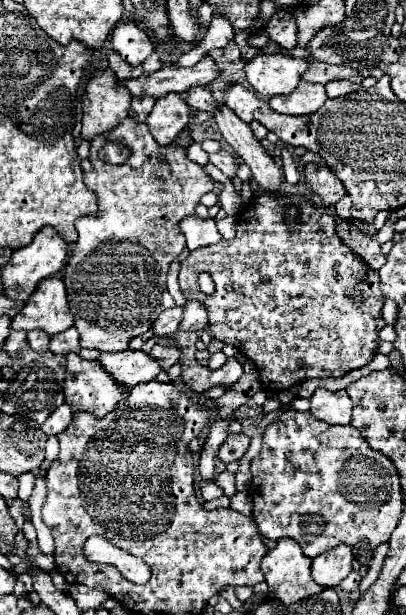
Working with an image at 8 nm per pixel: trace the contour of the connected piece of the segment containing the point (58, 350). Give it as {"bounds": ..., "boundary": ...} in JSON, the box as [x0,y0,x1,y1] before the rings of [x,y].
{"bounds":[49,328,81,354],"boundary":[[[69,328],[61,334],[55,334],[51,336],[51,344],[49,344],[49,350],[53,354],[69,354],[69,352],[79,352],[81,350],[81,344],[79,344],[79,332],[77,328]]]}

